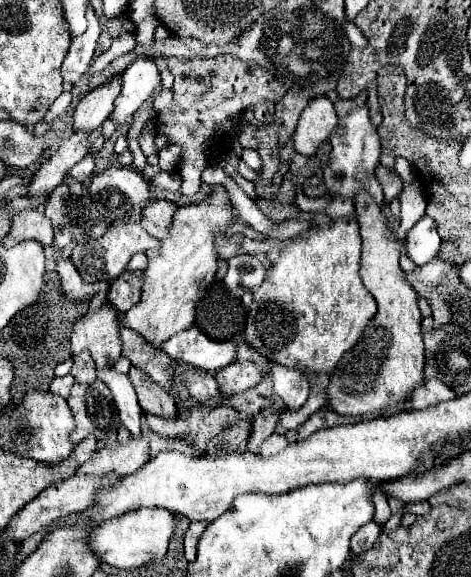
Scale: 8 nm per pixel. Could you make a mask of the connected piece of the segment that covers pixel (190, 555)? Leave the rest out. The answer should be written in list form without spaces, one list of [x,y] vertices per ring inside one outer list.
[[[203,521],[203,523],[191,523],[189,525],[189,531],[187,531],[187,535],[185,535],[185,559],[187,561],[195,561],[197,559],[197,543],[199,543],[199,539],[201,539],[201,535],[203,535],[203,531],[207,529],[207,521]]]

